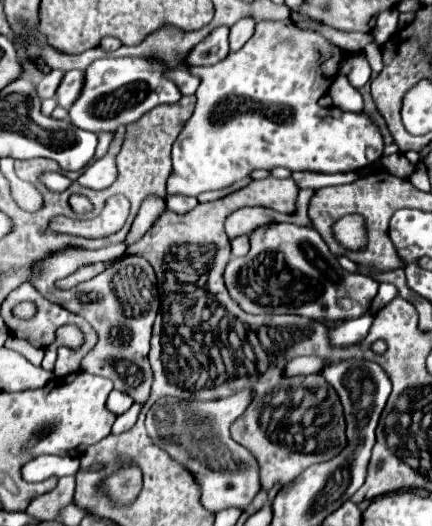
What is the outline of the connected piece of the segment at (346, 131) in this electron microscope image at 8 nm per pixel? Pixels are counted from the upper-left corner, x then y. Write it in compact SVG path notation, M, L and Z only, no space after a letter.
M290 18L262 20L254 36L226 60L208 68L190 68L202 78L196 90L196 110L186 122L184 132L172 146L174 170L168 178L168 194L198 196L200 192L220 190L252 174L258 168L290 168L312 172L352 172L362 170L382 158L384 142L378 126L366 114L342 112L340 108L320 108L318 100L328 92L338 74L338 66L348 54L330 44L320 32L298 28Z

